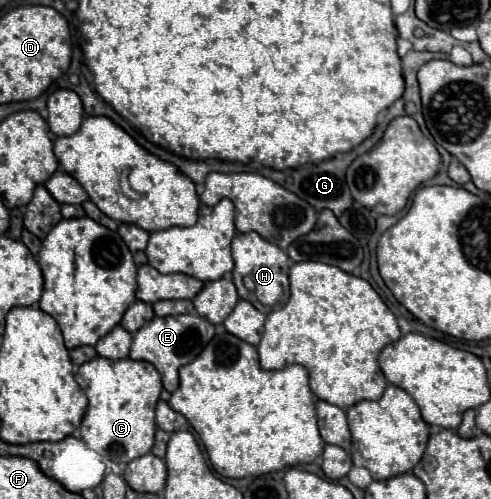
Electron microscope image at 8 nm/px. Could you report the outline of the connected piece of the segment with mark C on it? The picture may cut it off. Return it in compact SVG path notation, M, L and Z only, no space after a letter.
M95 357L77 369L75 381L79 383L79 387L85 391L87 399L89 399L89 407L83 415L79 429L81 429L81 439L87 445L91 445L91 449L97 449L99 453L103 453L109 459L123 463L123 465L141 457L141 455L147 455L151 451L153 439L155 439L155 405L157 405L159 393L163 389L161 375L157 373L157 369L151 363L135 361L129 357L119 359L119 361Z

